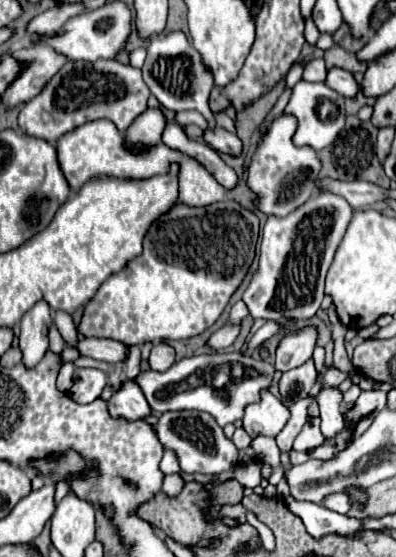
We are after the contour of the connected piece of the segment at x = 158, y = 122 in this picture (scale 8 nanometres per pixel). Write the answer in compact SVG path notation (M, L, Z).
M147 108L125 132L127 146L133 150L141 150L143 146L155 146L161 140L161 134L165 130L165 114L155 108Z

